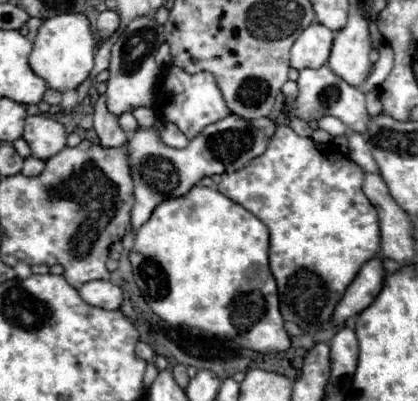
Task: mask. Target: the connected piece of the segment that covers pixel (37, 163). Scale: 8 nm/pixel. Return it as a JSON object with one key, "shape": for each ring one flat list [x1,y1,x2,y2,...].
{"shape":[[29,156,29,158,25,160,25,166,23,166,21,172,23,172,25,176,37,176,37,174,43,172,43,168,45,168,45,162,41,162,39,158]]}

